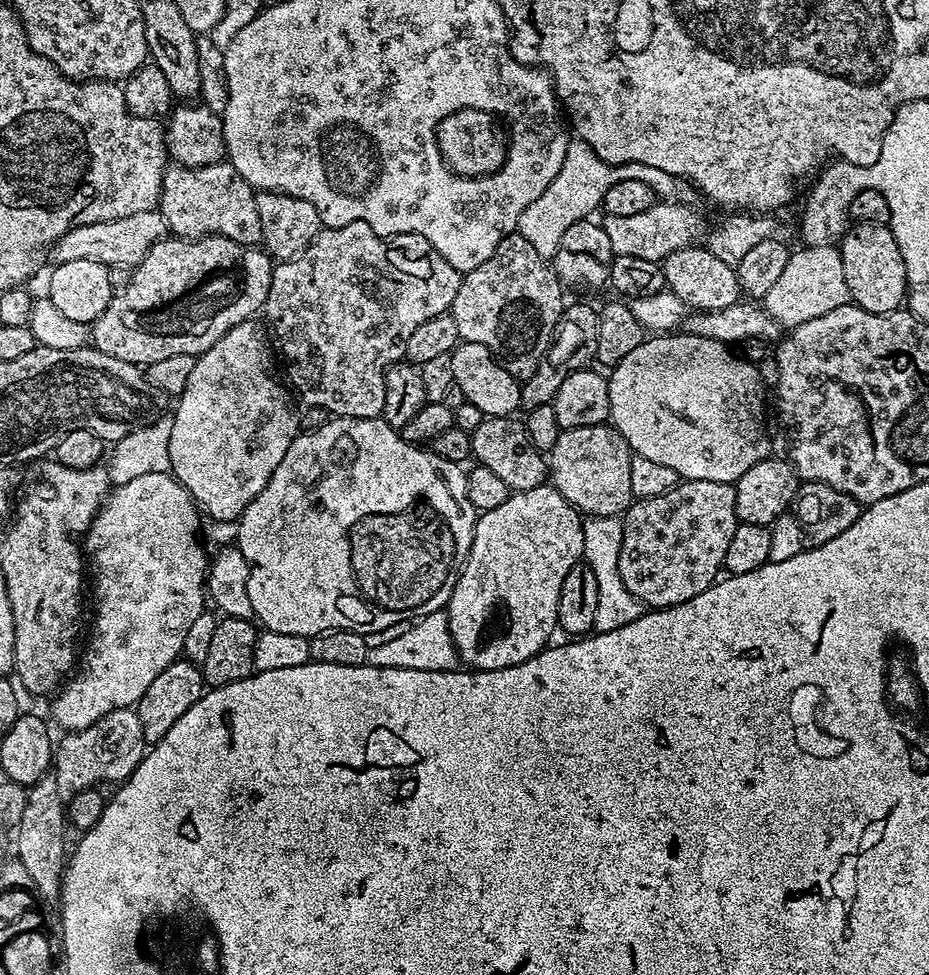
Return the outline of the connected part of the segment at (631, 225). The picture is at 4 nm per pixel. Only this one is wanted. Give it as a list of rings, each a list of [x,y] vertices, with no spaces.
[[[658,202],[650,210],[642,214],[629,216],[603,217],[602,223],[606,230],[606,238],[610,238],[610,246],[617,256],[630,258],[650,258],[662,262],[679,248],[691,248],[705,239],[704,220],[692,208],[676,202]]]

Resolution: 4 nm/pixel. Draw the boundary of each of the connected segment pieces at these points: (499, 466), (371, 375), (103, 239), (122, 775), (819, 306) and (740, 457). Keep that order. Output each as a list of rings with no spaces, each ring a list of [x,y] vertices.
[[[489,416],[470,434],[475,463],[495,473],[512,492],[525,492],[542,486],[550,476],[545,453],[530,442],[530,434],[523,423],[512,416]]]
[[[350,222],[350,226],[341,228],[321,227],[320,232],[312,239],[305,252],[301,252],[292,260],[281,260],[273,267],[270,294],[262,309],[263,315],[268,315],[267,323],[270,328],[270,323],[272,323],[272,328],[276,331],[280,352],[284,355],[285,362],[288,363],[289,381],[287,380],[287,383],[291,385],[294,392],[294,387],[296,387],[297,394],[310,407],[325,408],[333,417],[349,416],[355,420],[377,419],[383,413],[386,402],[386,386],[384,385],[386,370],[391,364],[404,360],[406,341],[410,339],[410,334],[414,334],[414,330],[418,330],[418,326],[422,326],[422,322],[435,316],[445,315],[451,309],[454,294],[458,294],[461,279],[462,273],[454,270],[454,266],[450,266],[450,262],[446,262],[446,258],[442,258],[442,254],[438,254],[438,250],[434,250],[434,246],[430,246],[430,242],[426,242],[426,238],[418,234],[379,236],[374,234],[374,230],[370,230],[370,226],[366,226],[366,222]]]
[[[159,210],[130,214],[130,218],[114,218],[106,222],[79,224],[78,227],[71,228],[52,245],[50,256],[53,256],[56,264],[85,260],[102,262],[109,266],[135,266],[142,262],[142,258],[152,249],[152,245],[165,239],[165,236],[164,216]]]
[[[132,708],[111,711],[86,730],[65,733],[62,738],[54,746],[52,773],[65,800],[84,789],[97,787],[102,780],[114,780],[116,784],[127,780],[146,751],[141,720]]]
[[[832,244],[814,248],[800,246],[800,249],[791,253],[779,279],[765,294],[762,307],[768,311],[770,318],[780,323],[781,329],[791,330],[810,318],[818,318],[818,314],[838,310],[838,306],[849,303],[849,300],[839,247]]]
[[[656,334],[651,338],[645,339],[643,344],[638,346],[638,350],[630,350],[630,354],[626,354],[626,358],[622,358],[622,362],[615,365],[611,369],[612,376],[608,380],[608,389],[610,390],[610,420],[622,434],[622,438],[626,438],[626,442],[632,448],[633,453],[642,458],[651,458],[653,462],[659,462],[662,466],[670,466],[670,470],[674,470],[684,480],[705,480],[706,482],[726,482],[727,484],[735,485],[738,478],[742,478],[742,474],[746,474],[746,470],[750,470],[750,466],[754,466],[759,460],[769,459],[770,452],[768,452],[768,440],[764,437],[764,384],[760,381],[760,372],[755,363],[751,360],[745,360],[743,355],[737,354],[736,356],[731,347],[726,344],[720,344],[716,340],[710,338],[702,338],[701,336],[694,336],[691,334]]]

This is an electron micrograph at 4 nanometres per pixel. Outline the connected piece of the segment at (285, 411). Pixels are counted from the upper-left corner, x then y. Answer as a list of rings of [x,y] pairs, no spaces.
[[[250,319],[234,326],[234,330],[222,334],[210,350],[196,357],[194,370],[175,401],[176,413],[172,412],[170,416],[171,475],[192,495],[199,511],[214,519],[239,521],[246,506],[250,506],[262,486],[270,480],[270,474],[278,468],[278,462],[286,458],[290,442],[298,435],[296,412],[288,401],[289,389],[276,381],[272,373],[272,352],[264,337],[265,325],[256,323],[255,319]]]

